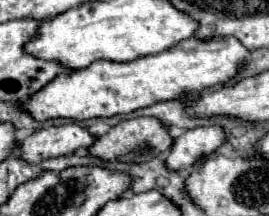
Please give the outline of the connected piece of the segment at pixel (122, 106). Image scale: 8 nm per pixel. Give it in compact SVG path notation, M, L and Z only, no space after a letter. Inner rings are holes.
M188 38L160 54L136 58L130 62L98 60L84 70L62 72L44 88L40 88L40 92L22 100L20 108L24 108L24 112L36 122L52 118L90 120L98 116L130 114L138 108L146 108L162 100L174 100L188 92L198 94L206 88L228 82L248 54L250 52L236 38Z

